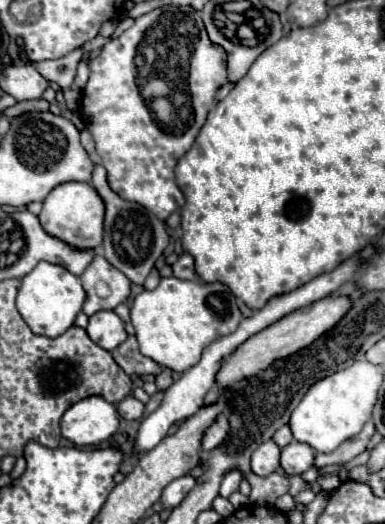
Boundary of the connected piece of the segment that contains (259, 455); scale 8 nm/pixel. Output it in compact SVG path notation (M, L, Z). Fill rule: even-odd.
M273 441L261 443L251 455L251 471L259 477L267 477L277 467L279 467L279 447Z

